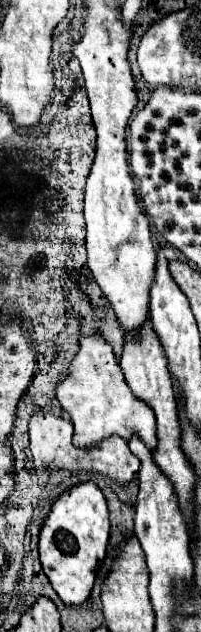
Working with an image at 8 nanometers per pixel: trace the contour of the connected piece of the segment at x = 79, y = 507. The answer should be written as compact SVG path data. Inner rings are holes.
M81 482L65 490L51 506L39 532L39 562L51 586L67 606L83 604L93 588L99 560L109 544L107 500L95 482Z

